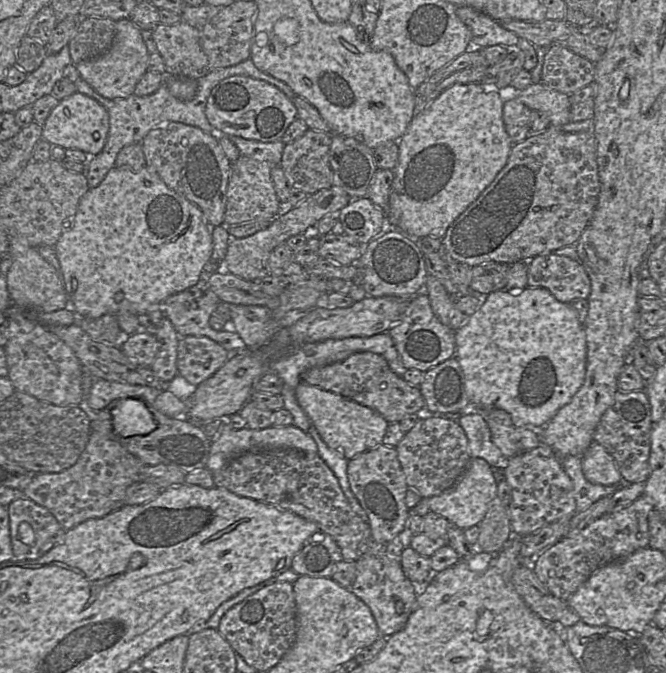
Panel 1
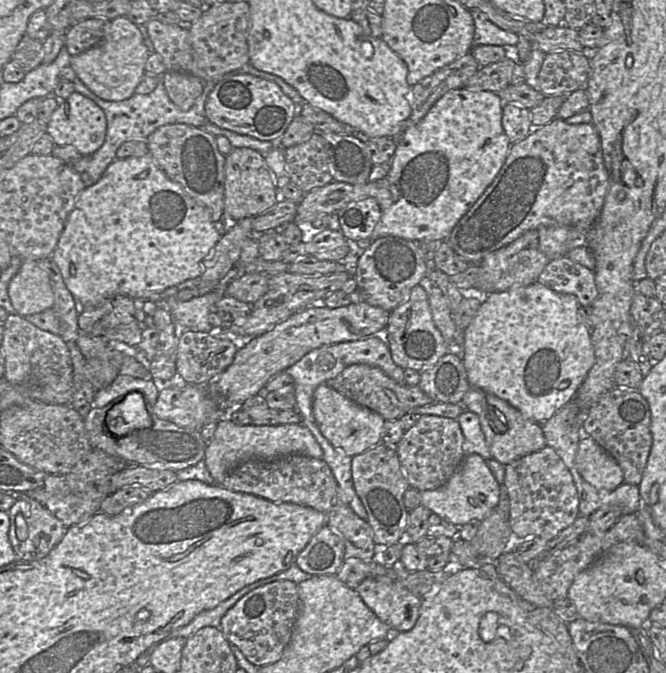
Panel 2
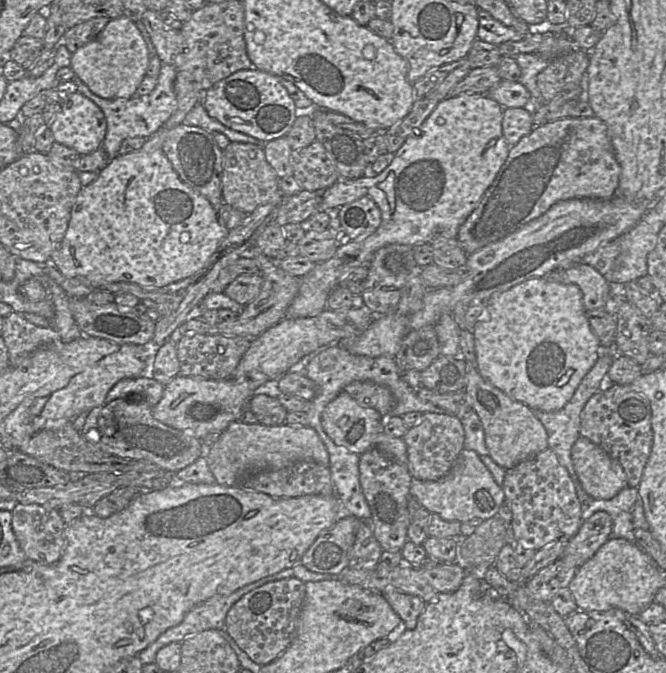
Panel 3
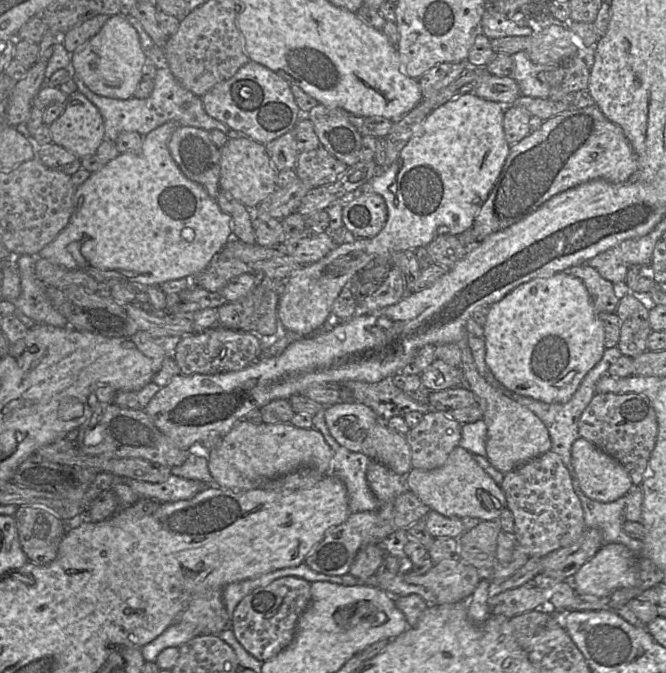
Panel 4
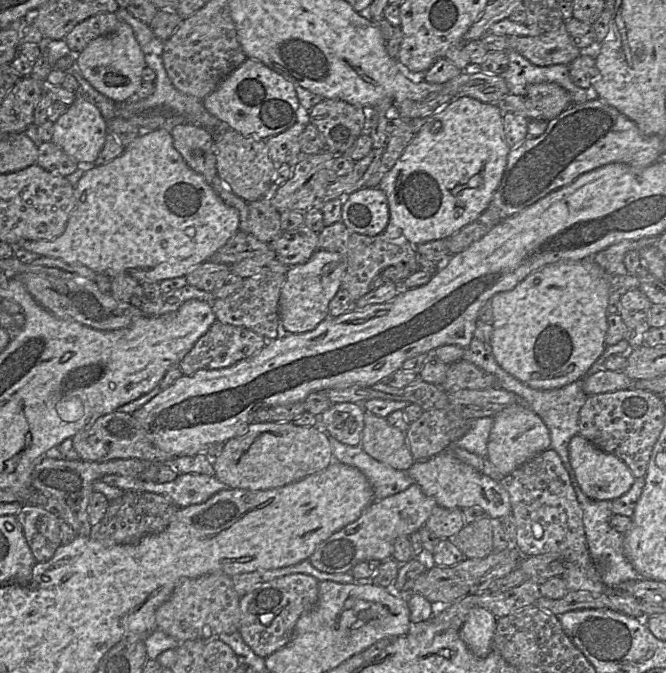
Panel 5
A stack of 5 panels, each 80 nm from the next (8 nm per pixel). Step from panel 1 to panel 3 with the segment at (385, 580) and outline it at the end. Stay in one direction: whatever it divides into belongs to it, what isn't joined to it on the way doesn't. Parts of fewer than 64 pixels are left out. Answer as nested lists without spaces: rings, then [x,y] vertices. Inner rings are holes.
[[[394,588],[384,589],[381,595],[401,618],[402,626],[407,630],[415,629],[418,617],[427,603],[417,596],[401,593]]]

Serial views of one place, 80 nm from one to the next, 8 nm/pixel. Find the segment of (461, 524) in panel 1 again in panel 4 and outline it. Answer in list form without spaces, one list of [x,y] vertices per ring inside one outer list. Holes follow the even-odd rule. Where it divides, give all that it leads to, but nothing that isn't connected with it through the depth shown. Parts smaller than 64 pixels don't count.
[[[459,445],[449,454],[446,462],[433,470],[412,468],[406,476],[407,491],[412,491],[432,511],[445,517],[474,517],[499,520],[507,501],[503,490],[474,460],[473,455]]]

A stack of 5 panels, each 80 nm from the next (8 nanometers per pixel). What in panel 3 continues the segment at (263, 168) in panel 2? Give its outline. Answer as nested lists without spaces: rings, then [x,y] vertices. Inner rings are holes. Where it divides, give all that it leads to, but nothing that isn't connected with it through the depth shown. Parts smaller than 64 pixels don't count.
[[[230,142],[222,153],[223,202],[250,214],[258,206],[273,200],[278,193],[278,177],[266,160],[264,148],[251,143]]]

